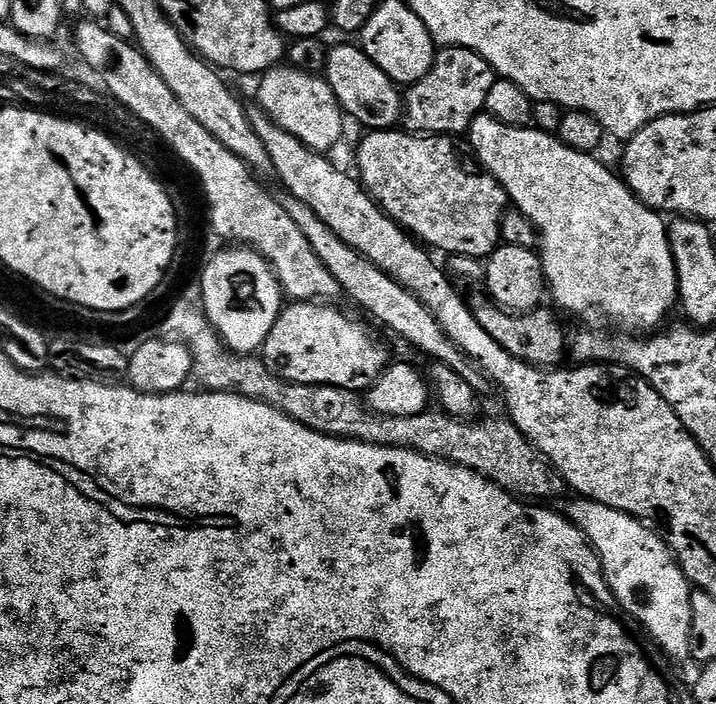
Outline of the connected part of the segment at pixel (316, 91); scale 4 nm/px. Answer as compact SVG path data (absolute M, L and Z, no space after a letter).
M277 66L263 73L258 83L260 86L257 105L276 124L288 133L294 134L308 148L326 154L339 142L346 118L333 88L321 75L310 75L291 66Z

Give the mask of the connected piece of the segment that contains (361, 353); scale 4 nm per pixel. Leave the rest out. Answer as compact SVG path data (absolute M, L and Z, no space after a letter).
M320 302L289 303L281 311L266 338L262 349L263 362L278 378L295 384L325 384L363 393L371 388L373 380L378 379L388 367L390 357L387 350L372 337L372 332L366 325L351 320L346 313L332 307L336 306L325 306Z

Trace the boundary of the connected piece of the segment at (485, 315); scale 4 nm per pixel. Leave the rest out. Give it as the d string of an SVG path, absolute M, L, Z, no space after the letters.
M484 294L471 297L470 307L474 318L482 325L482 330L486 330L486 334L490 334L490 338L494 338L494 342L498 342L502 350L514 354L514 358L533 364L535 368L552 370L563 361L560 359L566 356L566 336L564 340L564 328L556 321L555 311L552 313L537 310L527 314L505 312Z

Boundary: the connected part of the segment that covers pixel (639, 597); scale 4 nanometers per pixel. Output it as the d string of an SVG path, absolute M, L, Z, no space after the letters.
M572 498L562 512L592 545L614 598L643 629L647 639L651 643L653 640L670 659L687 661L692 637L690 598L694 588L672 555L667 539L645 521L635 520L622 510L602 506L602 502Z

